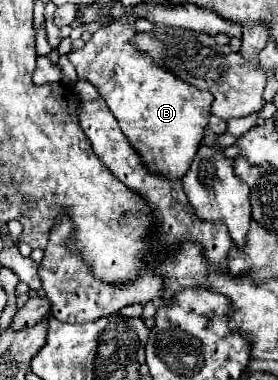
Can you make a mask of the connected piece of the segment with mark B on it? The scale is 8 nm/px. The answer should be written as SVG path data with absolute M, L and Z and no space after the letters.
M135 17L115 19L111 25L93 33L91 41L87 41L83 49L71 51L67 57L75 65L79 79L85 79L97 87L109 111L115 115L123 135L129 139L131 147L137 151L137 155L145 163L145 169L151 173L163 175L167 179L183 179L201 145L205 125L209 123L209 107L213 103L213 95L209 95L209 91L197 91L197 87L191 87L189 83L185 85L185 81L173 77L173 73L165 71L163 67L157 67L149 57L137 51L129 43L129 39L137 33L133 21Z

